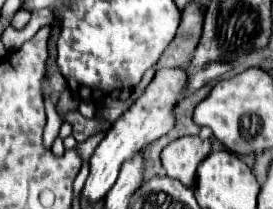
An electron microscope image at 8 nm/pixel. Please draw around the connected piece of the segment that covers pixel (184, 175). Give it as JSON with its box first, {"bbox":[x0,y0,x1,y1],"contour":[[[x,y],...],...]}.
{"bbox":[160,136,210,188],"contour":[[[182,136],[164,148],[160,158],[162,158],[162,166],[166,170],[166,176],[180,180],[188,188],[194,188],[196,186],[196,168],[208,154],[210,154],[210,140],[202,140],[200,136]]]}

